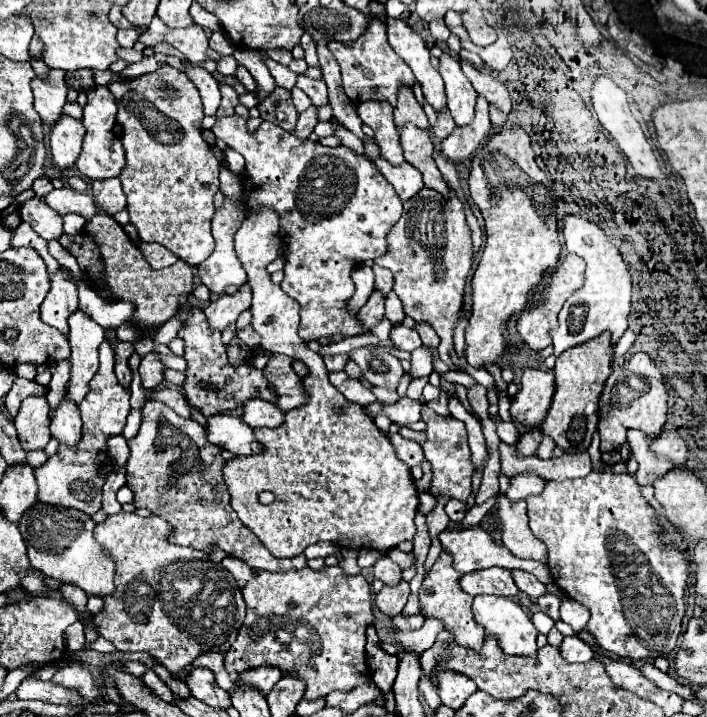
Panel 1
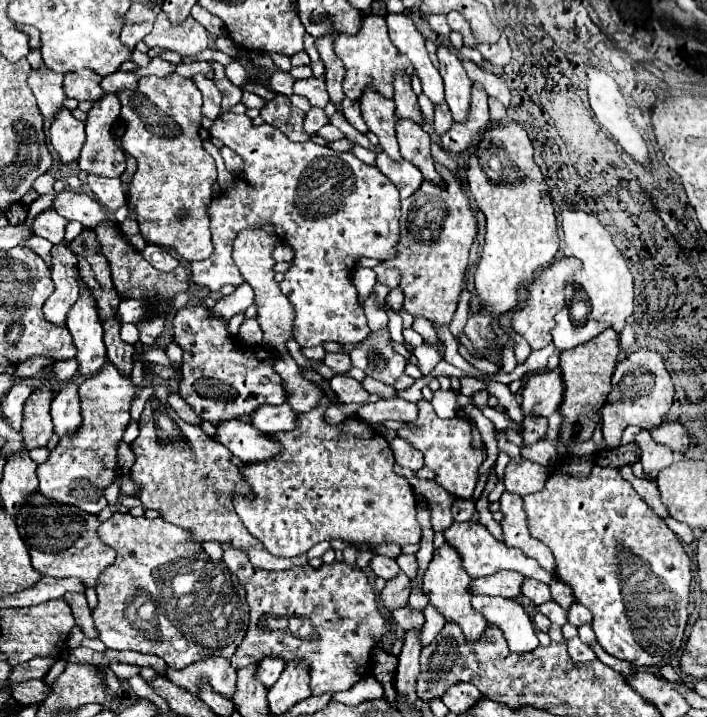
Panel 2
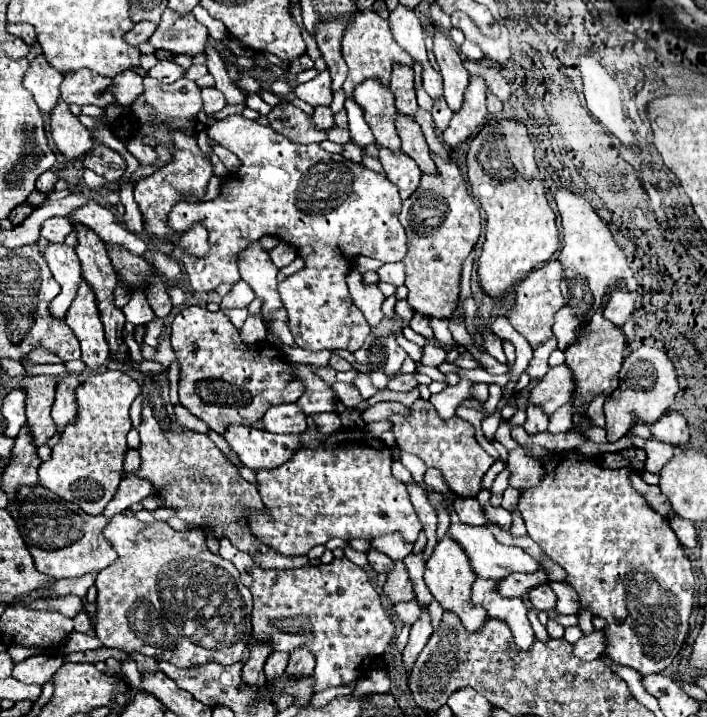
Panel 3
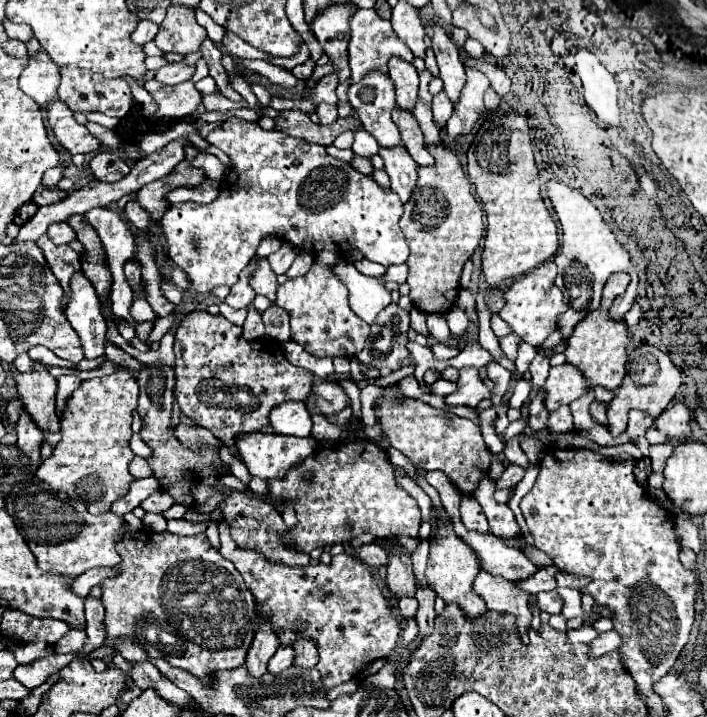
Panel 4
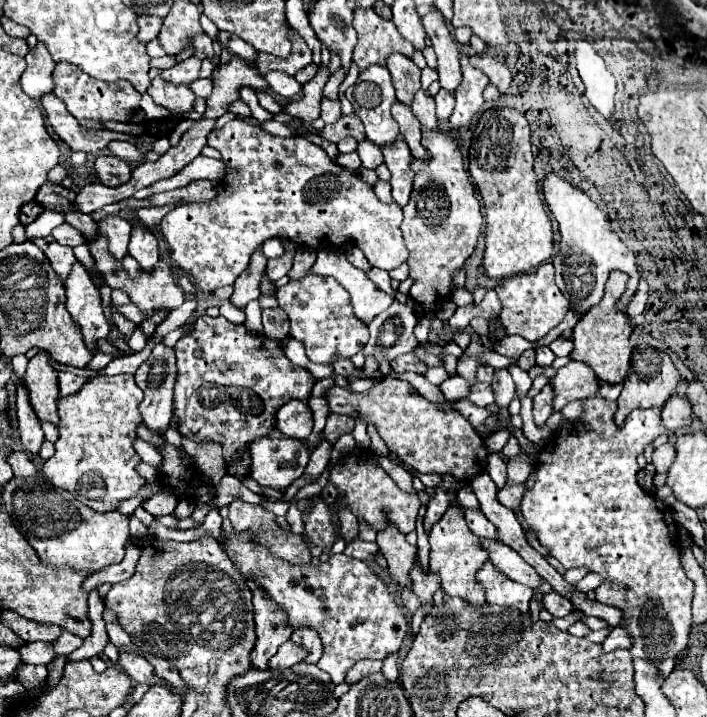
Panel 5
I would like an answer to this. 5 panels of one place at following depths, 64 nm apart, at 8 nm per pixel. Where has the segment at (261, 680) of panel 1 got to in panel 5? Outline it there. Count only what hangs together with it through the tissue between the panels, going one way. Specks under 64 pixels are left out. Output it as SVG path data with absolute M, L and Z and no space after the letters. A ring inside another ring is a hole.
M288 640L288 642L284 642L284 644L278 648L278 652L270 658L270 668L272 668L272 670L290 668L290 666L294 666L294 664L306 660L306 656L308 656L308 650L306 650L304 646L294 644L292 640Z

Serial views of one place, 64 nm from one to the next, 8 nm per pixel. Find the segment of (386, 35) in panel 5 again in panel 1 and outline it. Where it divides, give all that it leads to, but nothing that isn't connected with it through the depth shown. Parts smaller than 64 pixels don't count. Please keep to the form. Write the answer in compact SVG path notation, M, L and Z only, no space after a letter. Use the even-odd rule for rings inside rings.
M370 18L366 32L352 44L342 44L332 40L328 44L330 52L336 56L342 68L342 86L348 98L356 105L367 100L386 100L396 106L396 92L400 82L406 86L414 84L414 74L408 64L392 50L386 38L386 24L378 18Z

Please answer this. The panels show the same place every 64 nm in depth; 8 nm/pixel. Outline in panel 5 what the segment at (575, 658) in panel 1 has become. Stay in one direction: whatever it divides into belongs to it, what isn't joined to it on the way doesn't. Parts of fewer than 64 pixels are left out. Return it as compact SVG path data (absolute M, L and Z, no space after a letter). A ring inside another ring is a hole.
M614 628L612 632L610 632L610 636L602 642L602 646L604 646L604 652L612 652L612 650L616 650L616 648L632 648L632 644L634 644L634 640L632 640L632 636L624 630L624 628Z

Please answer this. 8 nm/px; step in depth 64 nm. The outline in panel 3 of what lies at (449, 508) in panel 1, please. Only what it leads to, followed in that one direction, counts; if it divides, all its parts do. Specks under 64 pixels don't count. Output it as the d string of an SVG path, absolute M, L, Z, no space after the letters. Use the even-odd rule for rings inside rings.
M456 498L454 508L464 524L470 524L470 526L484 526L486 524L484 510L476 498Z

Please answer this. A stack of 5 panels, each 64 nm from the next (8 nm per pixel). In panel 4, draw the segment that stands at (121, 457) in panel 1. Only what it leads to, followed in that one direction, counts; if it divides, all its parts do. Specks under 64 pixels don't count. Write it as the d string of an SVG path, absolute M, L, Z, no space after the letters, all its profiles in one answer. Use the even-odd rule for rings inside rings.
M134 458L132 460L132 464L130 464L130 474L134 476L134 478L148 478L148 476L152 476L150 474L152 472L152 468L148 466L148 462L144 460L144 458Z

